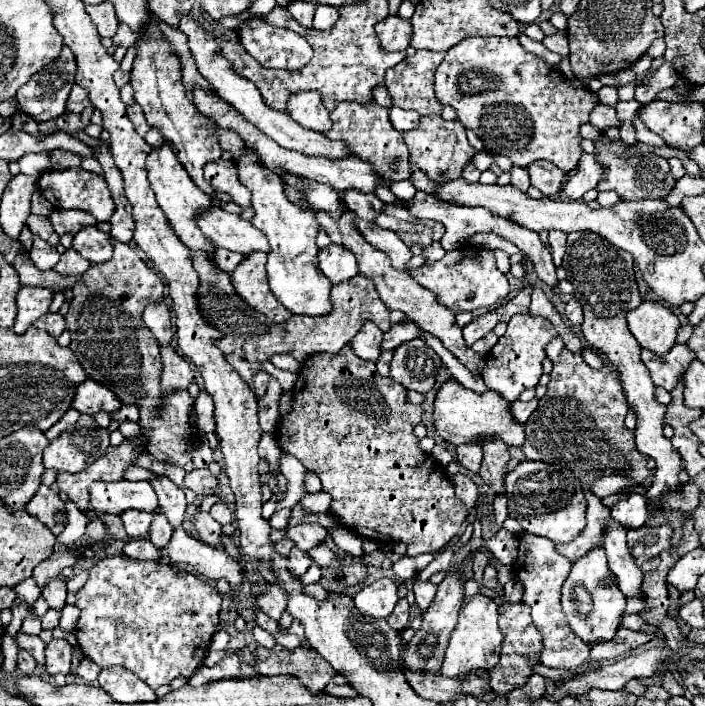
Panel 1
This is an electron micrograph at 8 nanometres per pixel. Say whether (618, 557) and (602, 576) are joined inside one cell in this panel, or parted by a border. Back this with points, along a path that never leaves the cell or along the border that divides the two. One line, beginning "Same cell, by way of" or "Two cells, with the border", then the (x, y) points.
Two cells, with the border (604, 547), (609, 568), (616, 576), (620, 591), (627, 597), (625, 613)

